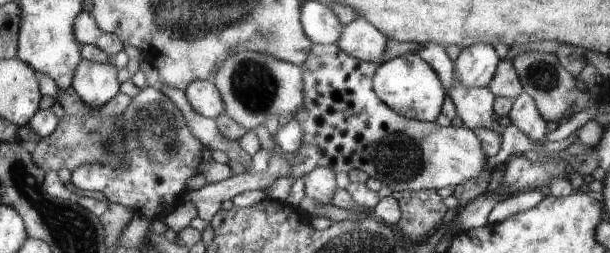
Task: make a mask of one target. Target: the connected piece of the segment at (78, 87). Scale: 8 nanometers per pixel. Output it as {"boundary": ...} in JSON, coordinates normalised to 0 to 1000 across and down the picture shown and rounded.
{"boundary":[[[138,229],[121,277],[118,352],[138,411],[148,427],[164,427],[197,368],[193,281],[189,257]]]}

